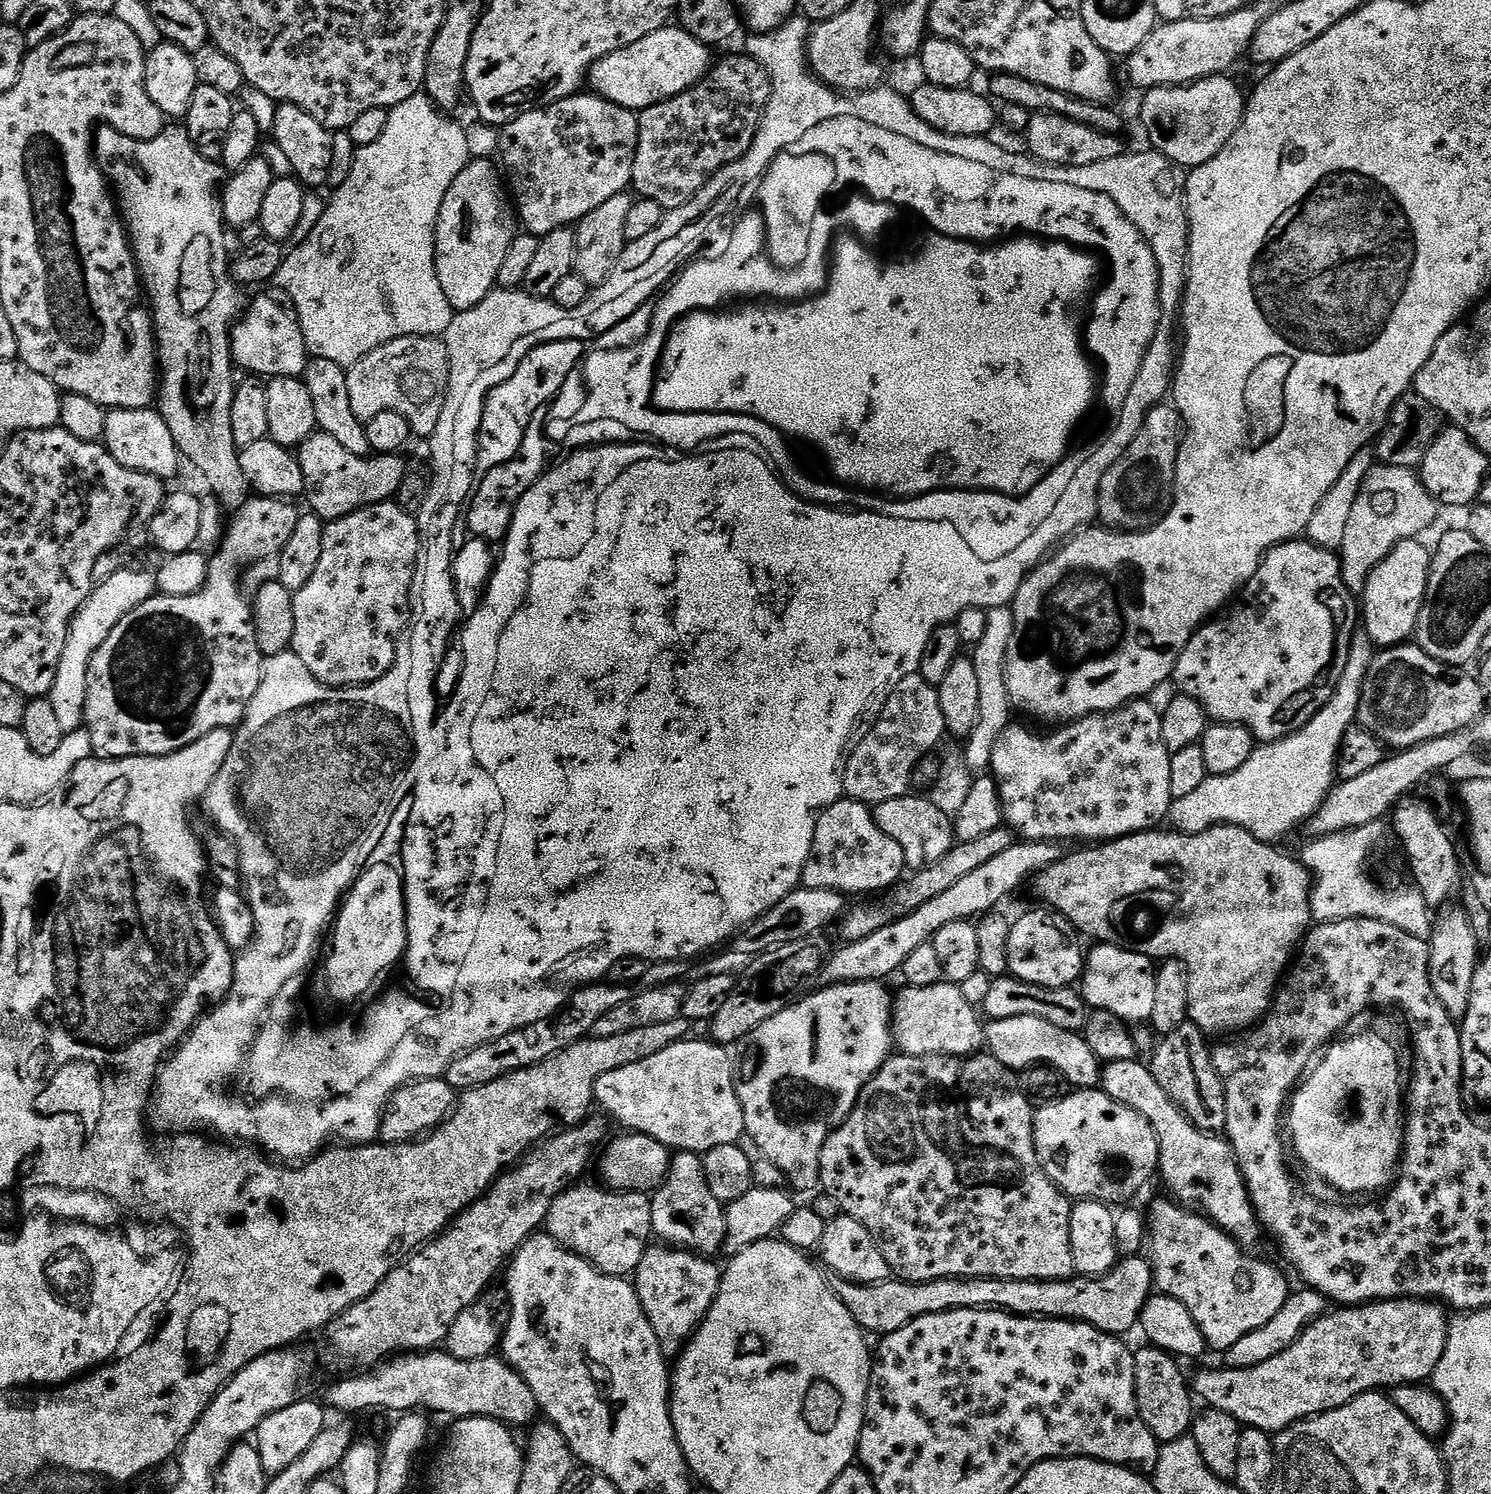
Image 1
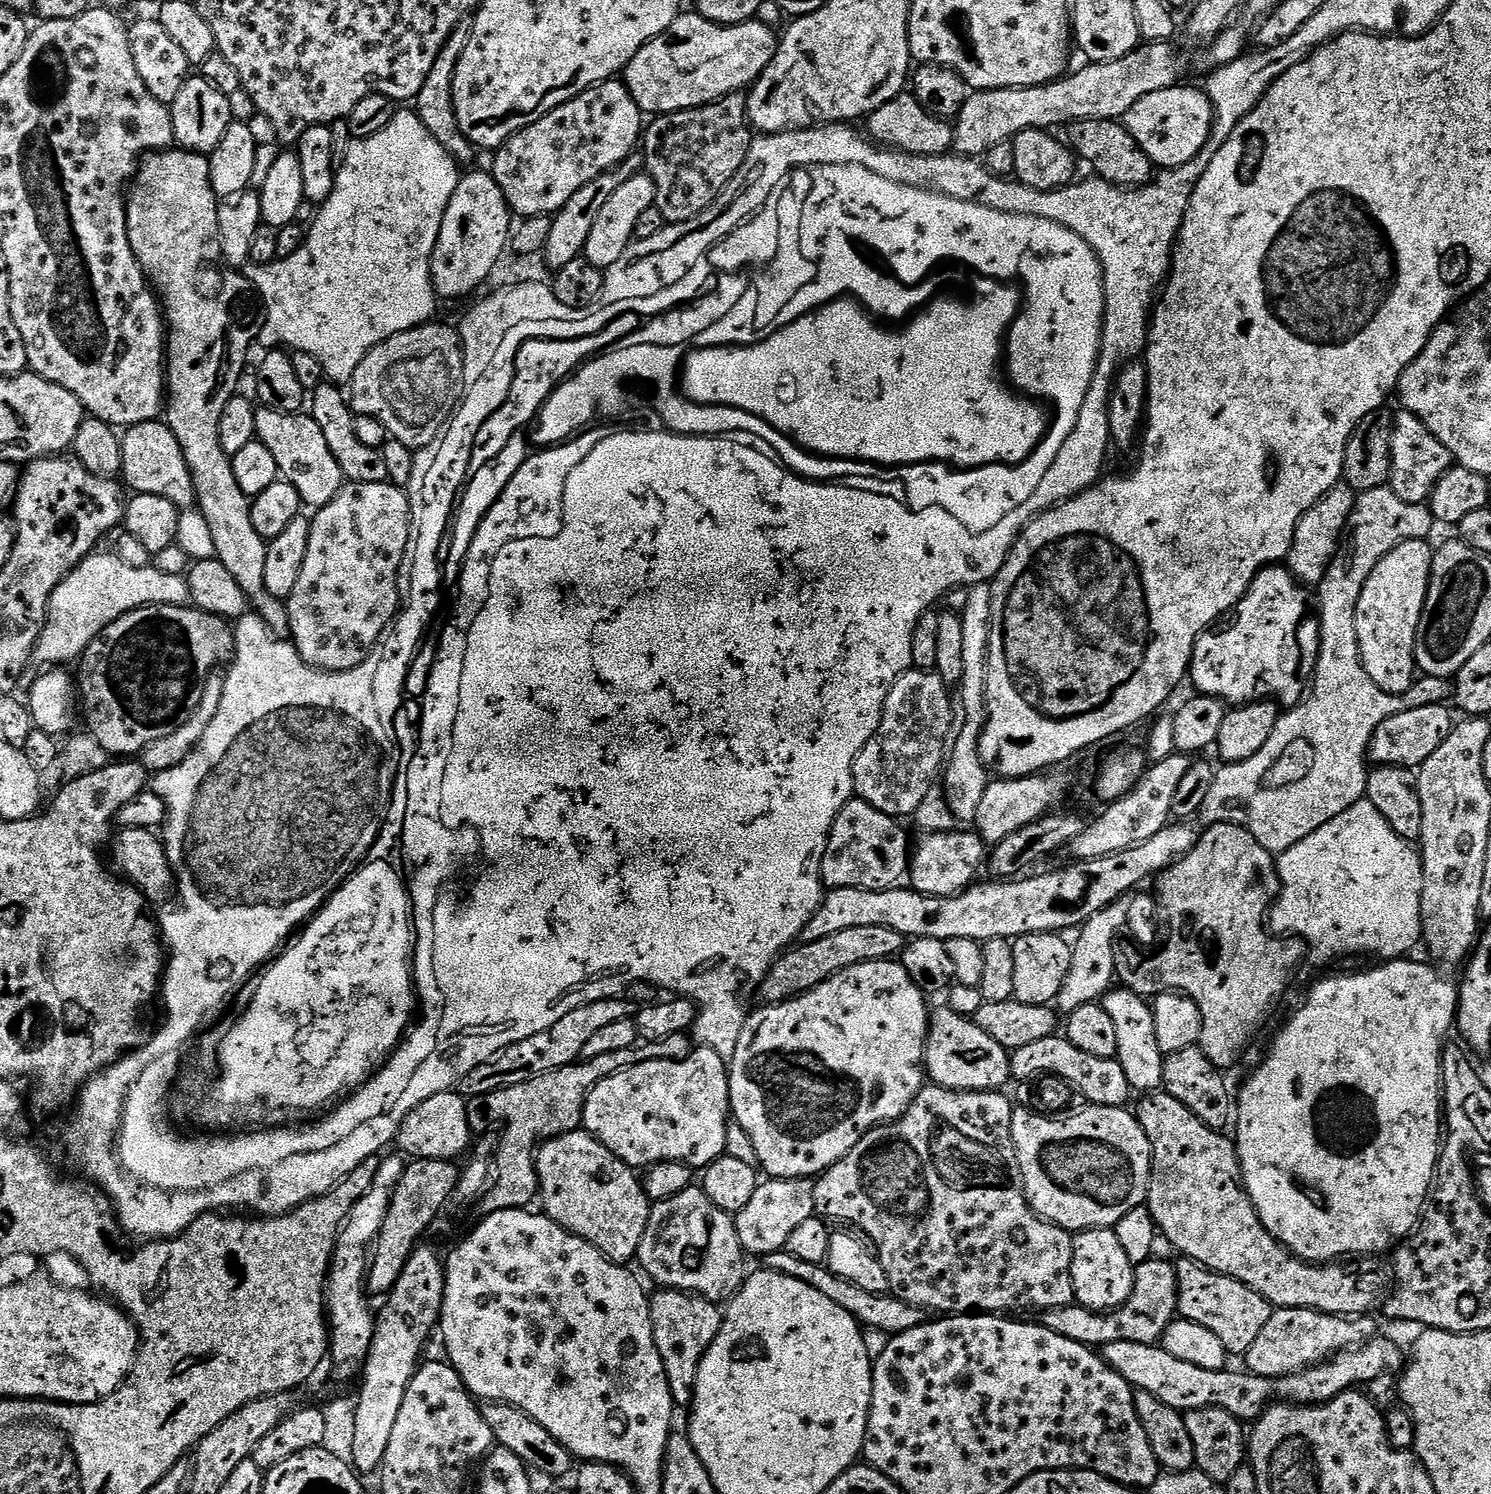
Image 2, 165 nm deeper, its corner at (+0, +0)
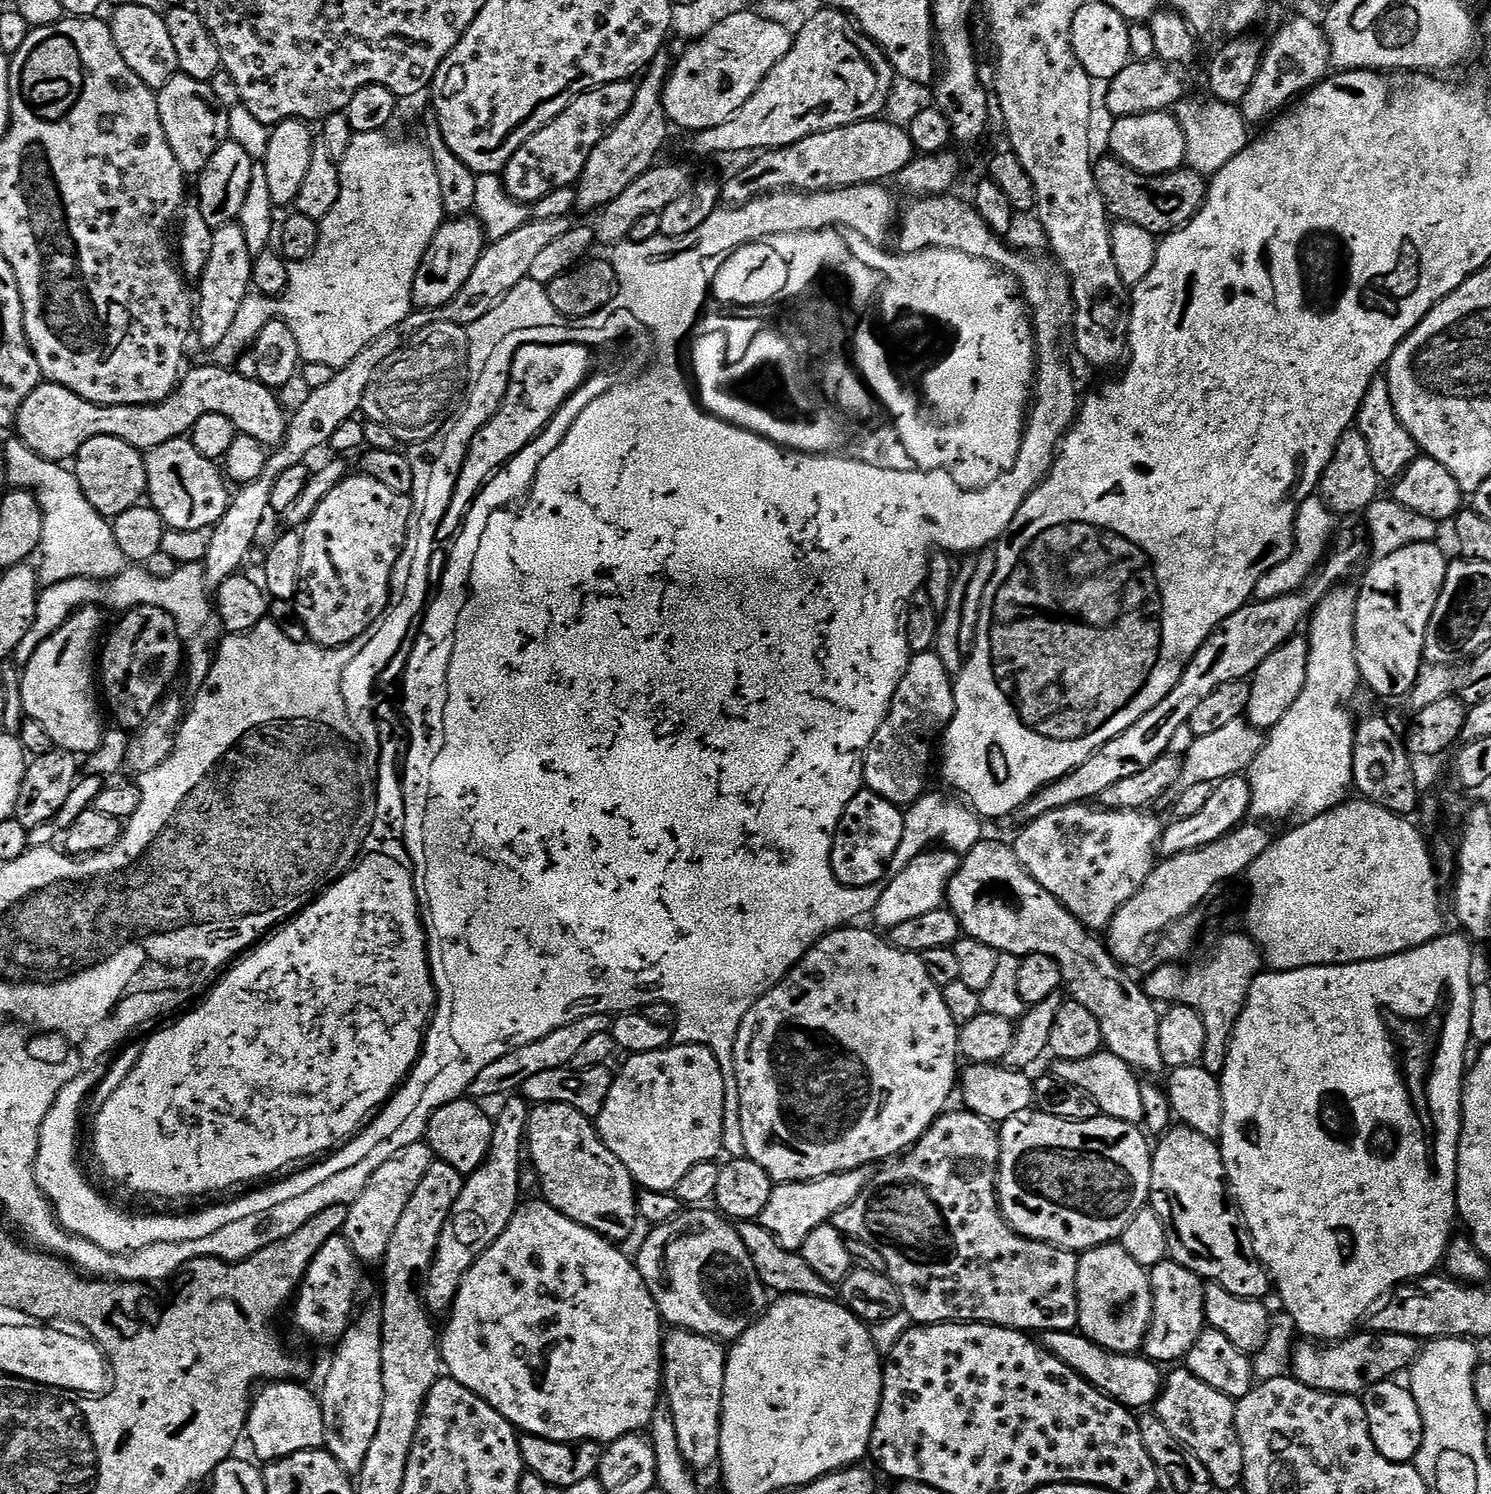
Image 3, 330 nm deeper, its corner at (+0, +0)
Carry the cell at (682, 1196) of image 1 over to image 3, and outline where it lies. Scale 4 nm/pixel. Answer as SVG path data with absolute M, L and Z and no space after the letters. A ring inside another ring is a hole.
M696 1206L684 1213L673 1215L665 1224L657 1224L644 1240L640 1253L635 1253L634 1263L639 1268L646 1286L660 1312L665 1325L685 1328L703 1336L713 1336L721 1342L739 1338L762 1315L770 1303L769 1293L758 1278L758 1270L742 1246L742 1238L736 1232L736 1224L729 1222L719 1211Z

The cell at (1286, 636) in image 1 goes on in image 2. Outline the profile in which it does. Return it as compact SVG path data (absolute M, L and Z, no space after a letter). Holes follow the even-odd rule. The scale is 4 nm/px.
M1287 567L1263 568L1236 604L1234 615L1215 630L1204 632L1196 639L1190 665L1190 684L1192 680L1196 687L1193 689L1201 696L1216 696L1228 706L1271 698L1285 709L1296 707L1312 683L1320 657L1320 617L1315 611L1308 612L1308 592L1309 589Z

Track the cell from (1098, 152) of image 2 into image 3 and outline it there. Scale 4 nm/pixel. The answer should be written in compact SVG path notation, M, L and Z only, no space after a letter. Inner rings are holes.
M1115 158L1097 159L1094 164L1094 182L1102 194L1109 217L1121 224L1142 226L1153 234L1175 232L1186 226L1198 214L1208 196L1209 181L1190 167L1175 168L1161 176L1147 176Z

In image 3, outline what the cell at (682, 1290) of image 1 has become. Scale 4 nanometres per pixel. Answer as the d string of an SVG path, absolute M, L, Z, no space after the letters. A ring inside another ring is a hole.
M673 1327L662 1336L662 1392L674 1418L678 1450L689 1468L699 1470L720 1458L720 1415L726 1382L728 1354L725 1345L713 1336L703 1336Z

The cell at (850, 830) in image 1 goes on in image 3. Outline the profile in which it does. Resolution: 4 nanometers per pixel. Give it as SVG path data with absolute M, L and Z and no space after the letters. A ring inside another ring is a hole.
M867 790L854 794L832 839L834 878L847 888L879 885L889 875L891 859L894 858L898 844L902 842L903 818L901 805L886 802L882 794Z

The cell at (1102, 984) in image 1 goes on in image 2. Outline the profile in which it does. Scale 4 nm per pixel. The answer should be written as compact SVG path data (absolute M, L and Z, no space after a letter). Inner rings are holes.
M1123 986L1113 987L1102 998L1106 1014L1114 1022L1118 1033L1118 1050L1114 1059L1126 1070L1126 1082L1130 1082L1133 1093L1151 1094L1164 1086L1164 1052L1158 1050L1158 1038L1154 1038L1154 1014L1151 1003L1145 997Z

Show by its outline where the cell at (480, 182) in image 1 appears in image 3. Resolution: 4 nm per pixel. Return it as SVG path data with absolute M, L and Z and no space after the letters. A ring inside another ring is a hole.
M448 218L434 234L426 254L422 258L422 266L418 266L418 274L414 278L412 303L417 309L431 310L441 308L446 302L466 286L466 278L478 266L478 258L486 247L484 227L476 218Z

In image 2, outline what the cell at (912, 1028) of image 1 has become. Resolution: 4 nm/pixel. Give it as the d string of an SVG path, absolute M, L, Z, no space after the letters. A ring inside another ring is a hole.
M941 1006L931 1013L928 1038L924 1042L924 1067L931 1083L959 1092L991 1092L1003 1089L1012 1076L1009 1049L1003 1048L986 1030L976 1025L975 1019L958 1014L952 1008Z

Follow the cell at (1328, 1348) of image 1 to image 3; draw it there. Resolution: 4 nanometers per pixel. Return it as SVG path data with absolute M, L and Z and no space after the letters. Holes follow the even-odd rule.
M1079 1330L1043 1333L1042 1343L1048 1352L1054 1354L1062 1362L1066 1362L1066 1366L1070 1366L1070 1370L1074 1370L1079 1376L1086 1378L1086 1382L1093 1384L1099 1392L1104 1392L1118 1403L1125 1404L1127 1408L1144 1410L1155 1405L1157 1398L1160 1397L1161 1365L1156 1364L1143 1354L1111 1352L1098 1346L1089 1336L1085 1336Z

